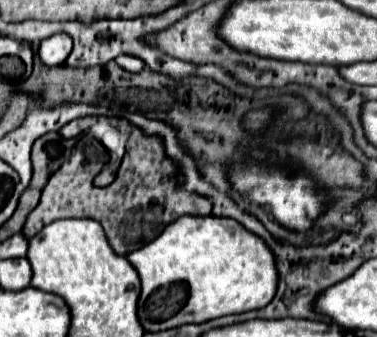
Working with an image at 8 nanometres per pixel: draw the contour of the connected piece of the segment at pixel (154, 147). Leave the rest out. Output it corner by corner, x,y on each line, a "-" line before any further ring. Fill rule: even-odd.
120,118
120,136
126,142
126,154
118,168
116,180
106,188
94,186
92,180
84,180
84,184
46,184
40,204
32,210
22,230
28,238
38,234
46,224
60,218
94,218
102,222
114,252
124,256
152,242
170,222
178,220
180,216
206,216
212,212
212,198
186,192
182,188
178,182
180,168
166,156
164,140
160,136
144,134
144,130
126,118

